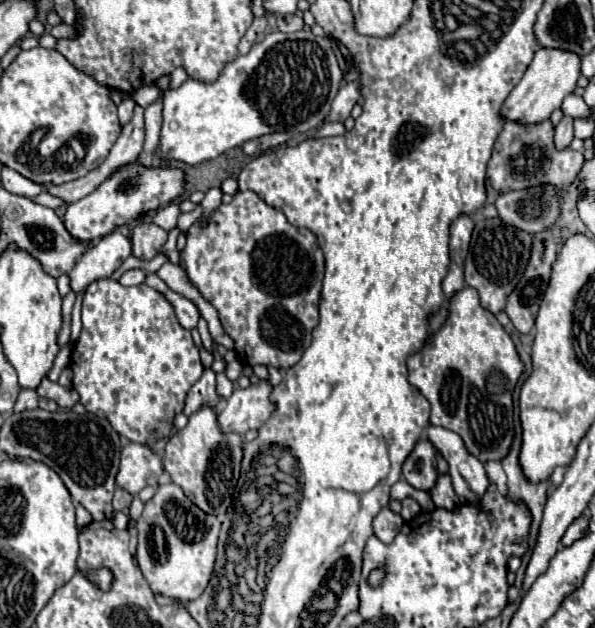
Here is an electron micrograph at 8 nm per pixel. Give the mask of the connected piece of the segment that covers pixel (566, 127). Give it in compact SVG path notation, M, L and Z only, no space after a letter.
M563 116L563 120L555 126L555 148L565 150L573 140L573 118Z

